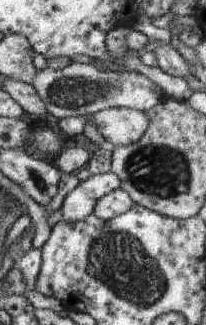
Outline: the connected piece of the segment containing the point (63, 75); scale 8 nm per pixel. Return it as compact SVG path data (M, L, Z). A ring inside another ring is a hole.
M73 60L69 65L63 67L63 69L46 67L43 70L39 70L36 73L36 78L32 86L36 89L42 102L46 103L47 111L55 122L64 117L79 117L79 115L90 117L94 113L107 108L133 108L134 110L146 112L148 109L155 107L161 99L166 98L163 91L161 94L156 92L156 88L159 88L159 86L140 72L136 72L135 70L101 71L101 69L98 69L94 64L77 60Z

